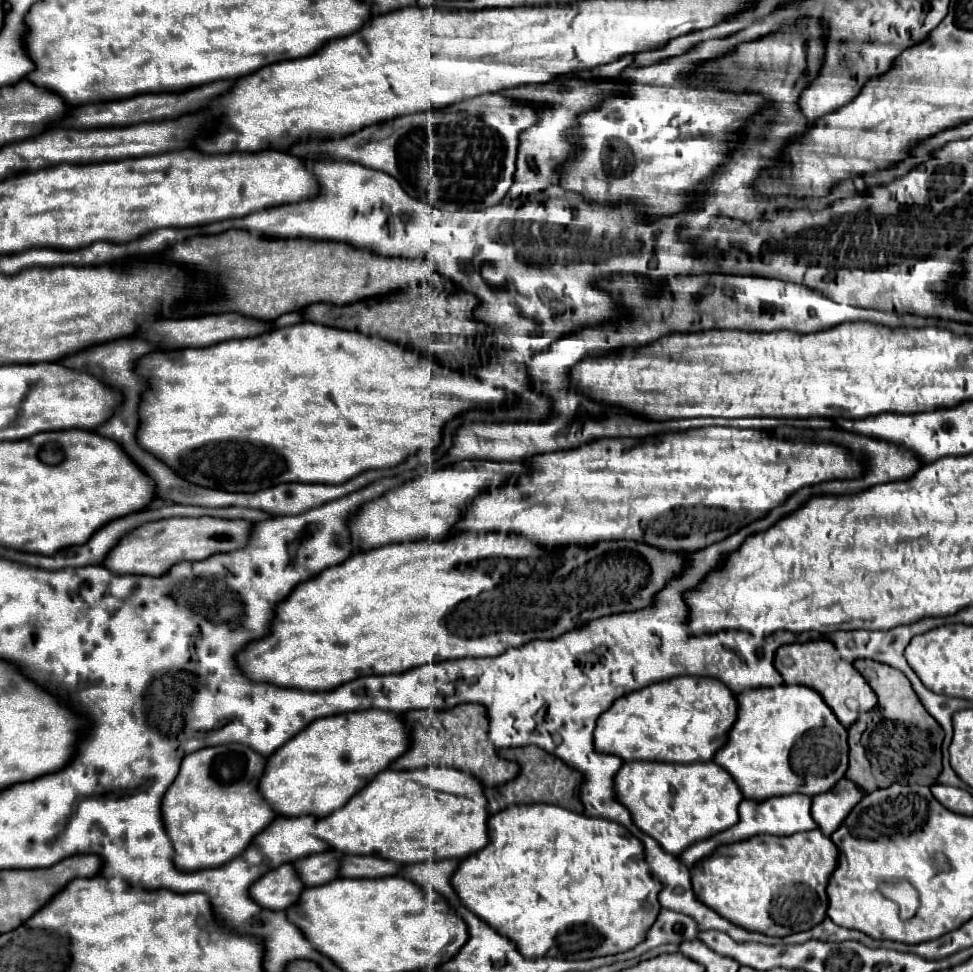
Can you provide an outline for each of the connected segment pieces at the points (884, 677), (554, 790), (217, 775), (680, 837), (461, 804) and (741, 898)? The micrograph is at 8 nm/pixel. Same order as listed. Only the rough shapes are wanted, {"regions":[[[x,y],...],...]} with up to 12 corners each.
{"regions":[[[854,668],[876,716],[848,728],[866,792],[936,784],[944,732],[900,670]],[[502,748],[520,772],[504,806],[544,802],[582,812],[580,774],[540,748]],[[242,744],[182,760],[162,798],[172,862],[226,864],[274,820],[266,758]],[[624,762],[616,800],[664,852],[738,822],[714,762]],[[384,770],[314,834],[398,864],[488,842],[480,782]],[[818,830],[724,844],[702,904],[788,936],[824,920],[838,850]]]}

